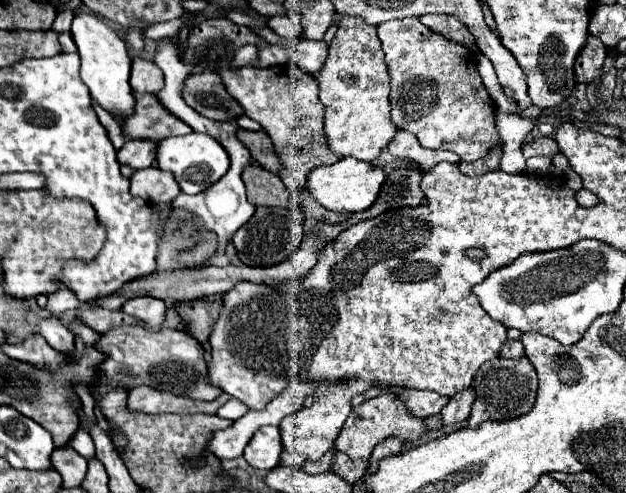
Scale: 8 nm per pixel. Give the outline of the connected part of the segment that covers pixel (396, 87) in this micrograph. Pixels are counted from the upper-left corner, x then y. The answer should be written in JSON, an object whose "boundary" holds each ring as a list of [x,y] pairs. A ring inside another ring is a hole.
{"boundary":[[[419,18],[383,22],[377,34],[391,76],[391,120],[399,130],[415,134],[423,148],[451,150],[465,162],[475,162],[501,144],[495,130],[495,104],[481,84],[475,54],[435,34]]]}

